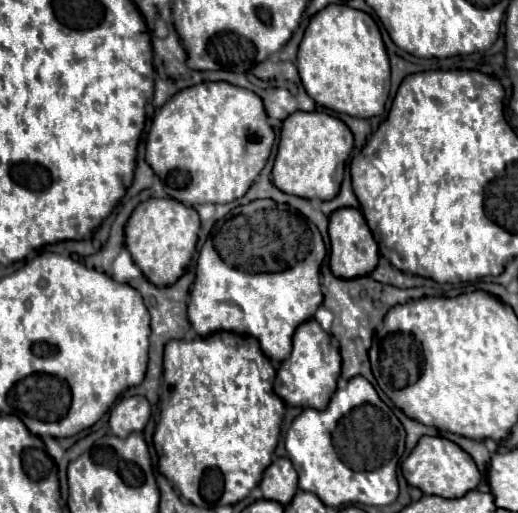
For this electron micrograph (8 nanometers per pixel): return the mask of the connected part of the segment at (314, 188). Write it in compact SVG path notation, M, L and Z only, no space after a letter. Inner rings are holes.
M294 112L282 122L278 154L274 160L272 182L278 190L300 196L300 198L318 198L330 200L338 194L344 162L352 152L354 138L350 128L336 116L326 112Z

